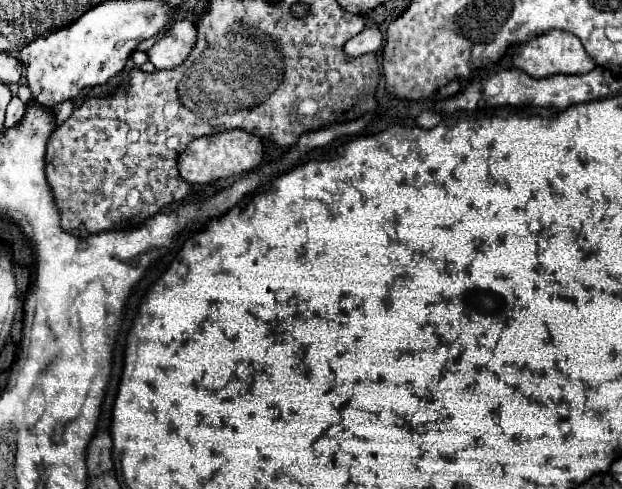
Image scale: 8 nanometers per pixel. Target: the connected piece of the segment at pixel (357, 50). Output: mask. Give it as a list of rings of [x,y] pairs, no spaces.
[[[376,26],[362,30],[358,36],[350,38],[344,46],[346,54],[354,56],[354,58],[362,56],[362,54],[370,54],[370,52],[376,54],[382,48],[384,48],[384,38],[382,38],[382,32]]]

